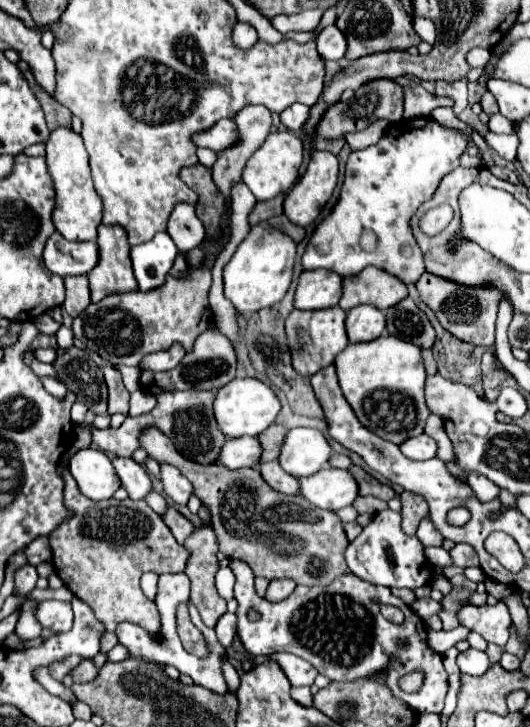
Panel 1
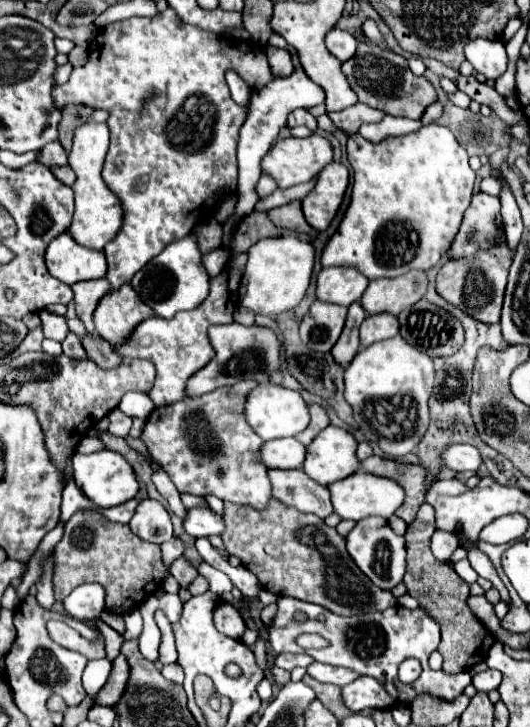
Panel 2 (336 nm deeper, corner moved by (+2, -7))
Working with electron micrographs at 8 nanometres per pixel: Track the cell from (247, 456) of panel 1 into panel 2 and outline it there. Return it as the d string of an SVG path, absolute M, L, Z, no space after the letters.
M274 439L262 445L262 461L270 469L298 469L304 459L306 447L296 439Z

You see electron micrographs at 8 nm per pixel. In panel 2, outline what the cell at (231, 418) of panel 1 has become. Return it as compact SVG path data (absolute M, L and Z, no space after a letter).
M266 383L256 385L250 391L250 397L246 401L246 421L250 421L250 427L262 437L262 441L270 441L280 437L294 437L304 431L310 423L310 411L298 391Z

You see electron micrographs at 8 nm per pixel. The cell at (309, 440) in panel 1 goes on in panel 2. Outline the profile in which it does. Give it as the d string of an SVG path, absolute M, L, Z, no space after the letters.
M330 425L310 443L304 473L322 485L346 479L360 469L356 447L352 433Z

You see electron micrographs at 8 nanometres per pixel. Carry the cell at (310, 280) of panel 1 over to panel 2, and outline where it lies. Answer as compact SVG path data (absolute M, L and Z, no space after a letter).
M324 267L318 275L316 295L320 301L352 305L360 301L368 287L368 279L352 267Z

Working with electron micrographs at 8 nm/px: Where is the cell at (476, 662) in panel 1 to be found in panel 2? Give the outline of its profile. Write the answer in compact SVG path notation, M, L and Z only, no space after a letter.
M486 669L486 671L478 673L478 675L472 679L474 687L476 687L478 691L484 691L484 693L490 693L490 691L498 689L500 681L502 681L502 673L498 673L498 671L494 671L494 669Z

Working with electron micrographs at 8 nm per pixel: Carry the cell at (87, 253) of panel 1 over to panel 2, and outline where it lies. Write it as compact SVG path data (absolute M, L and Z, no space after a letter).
M66 231L50 241L46 249L46 267L68 285L106 275L106 257L102 251L78 245Z

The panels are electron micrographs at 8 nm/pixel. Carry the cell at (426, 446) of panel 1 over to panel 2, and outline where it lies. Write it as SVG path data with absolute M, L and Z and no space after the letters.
M452 445L444 451L444 461L454 471L478 471L482 455L474 445Z

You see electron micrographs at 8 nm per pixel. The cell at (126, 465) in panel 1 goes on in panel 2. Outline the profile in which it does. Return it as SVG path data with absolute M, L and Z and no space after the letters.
M154 499L140 501L140 505L130 521L130 529L140 539L150 541L150 543L158 543L158 545L172 539L170 515L164 509L164 505Z

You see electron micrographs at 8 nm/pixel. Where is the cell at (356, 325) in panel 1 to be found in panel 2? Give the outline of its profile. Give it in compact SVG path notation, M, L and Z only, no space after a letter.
M392 313L368 315L360 327L360 345L368 347L376 341L398 335L398 319Z

